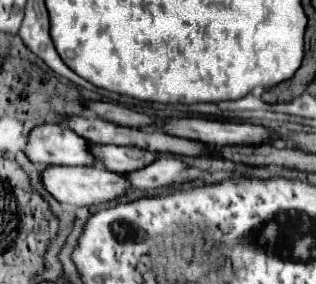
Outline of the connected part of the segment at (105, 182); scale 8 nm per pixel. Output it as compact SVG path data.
M49 165L49 167L43 167L41 169L41 181L43 181L43 187L59 203L75 205L75 207L109 201L109 199L115 199L115 197L123 195L129 189L129 185L127 185L127 181L123 179L121 173L105 171L101 165L99 167L63 167L63 165Z

